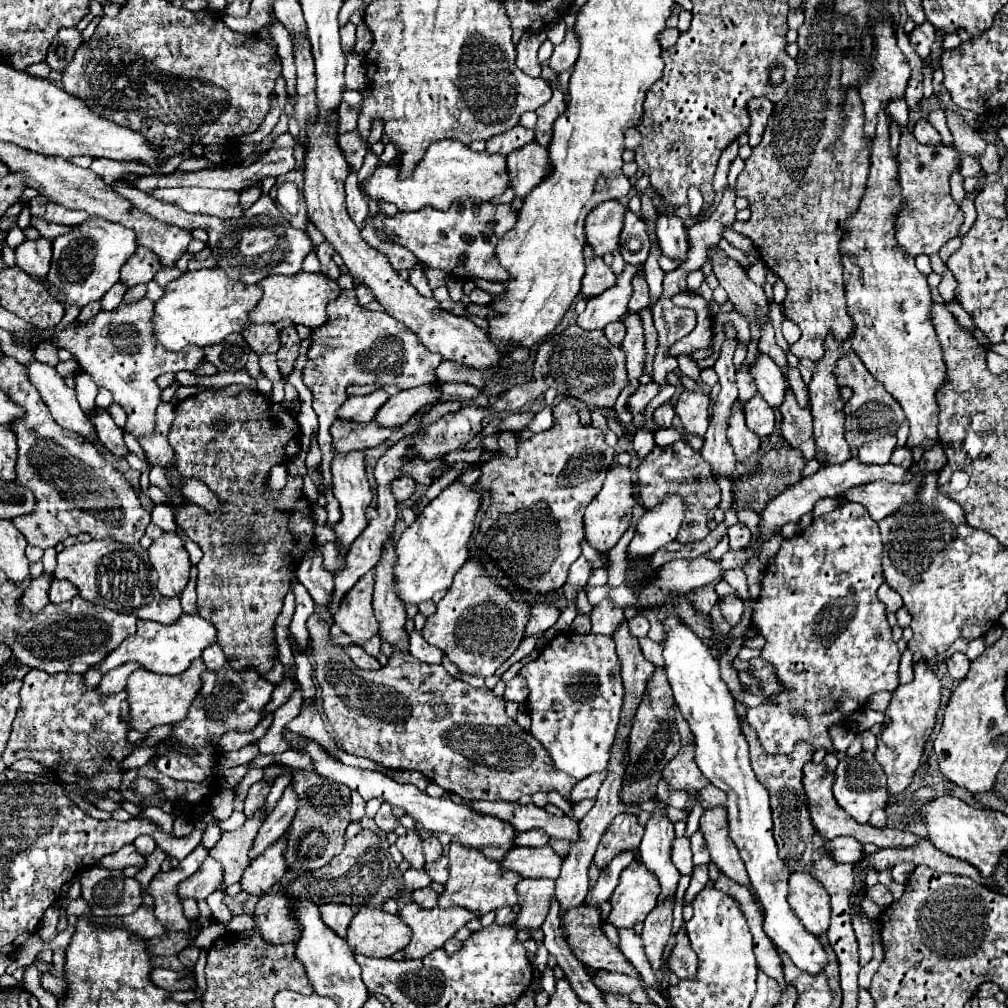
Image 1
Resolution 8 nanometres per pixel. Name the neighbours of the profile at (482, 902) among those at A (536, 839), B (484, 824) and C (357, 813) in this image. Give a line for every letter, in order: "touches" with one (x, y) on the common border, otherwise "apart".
A: apart
B: touches (475, 849)
C: apart

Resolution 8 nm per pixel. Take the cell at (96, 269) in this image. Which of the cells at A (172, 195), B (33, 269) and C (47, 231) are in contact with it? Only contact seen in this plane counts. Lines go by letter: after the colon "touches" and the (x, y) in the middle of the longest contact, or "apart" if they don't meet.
A: apart
B: touches (50, 260)
C: touches (63, 234)

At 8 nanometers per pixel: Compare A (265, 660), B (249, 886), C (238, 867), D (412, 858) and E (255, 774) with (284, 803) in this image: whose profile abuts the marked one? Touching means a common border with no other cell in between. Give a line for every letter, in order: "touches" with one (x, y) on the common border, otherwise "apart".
A: apart
B: touches (268, 847)
C: touches (253, 839)
D: apart
E: apart

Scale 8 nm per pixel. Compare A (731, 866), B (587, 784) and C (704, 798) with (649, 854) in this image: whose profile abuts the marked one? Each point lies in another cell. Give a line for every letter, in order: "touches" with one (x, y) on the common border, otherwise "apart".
A: apart
B: apart
C: apart

